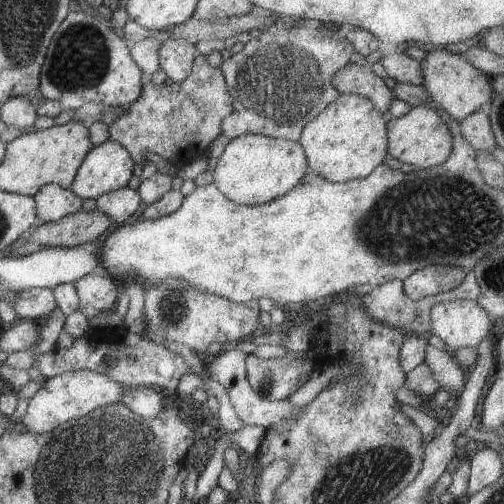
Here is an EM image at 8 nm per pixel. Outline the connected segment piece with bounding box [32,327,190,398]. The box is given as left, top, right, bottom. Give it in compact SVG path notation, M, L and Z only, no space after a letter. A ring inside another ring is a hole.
M115 328L111 334L107 330L93 330L76 338L70 348L53 347L43 352L42 343L37 344L32 366L46 378L61 373L87 369L106 376L122 387L152 387L175 398L175 388L179 378L190 370L181 356L168 351L161 343L154 343L147 337L130 333L125 328Z

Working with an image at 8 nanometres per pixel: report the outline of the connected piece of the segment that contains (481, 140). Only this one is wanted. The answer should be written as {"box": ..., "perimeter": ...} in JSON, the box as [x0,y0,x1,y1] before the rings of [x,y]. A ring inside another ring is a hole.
{"box":[459,104,496,152],"perimeter":[[[482,104],[477,110],[459,121],[461,136],[475,151],[491,152],[496,146],[490,127],[489,111],[490,104]]]}

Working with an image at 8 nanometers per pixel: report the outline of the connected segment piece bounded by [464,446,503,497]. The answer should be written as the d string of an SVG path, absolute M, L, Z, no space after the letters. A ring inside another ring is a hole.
M479 446L470 460L470 473L464 495L468 497L495 482L501 474L502 462L497 451Z

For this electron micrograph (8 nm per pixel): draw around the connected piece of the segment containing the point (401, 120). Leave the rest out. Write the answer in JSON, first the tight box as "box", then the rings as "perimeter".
{"box":[386,105,452,169],"perimeter":[[[426,105],[411,107],[407,114],[387,119],[386,152],[400,163],[411,164],[417,169],[426,169],[441,164],[452,147],[452,136],[445,123],[435,113],[435,108]]]}

